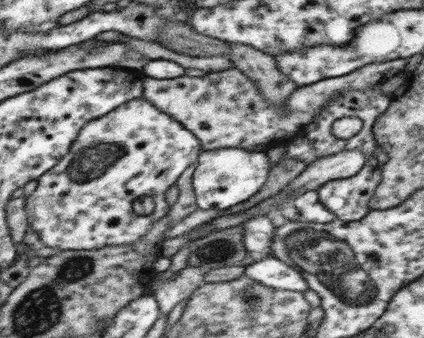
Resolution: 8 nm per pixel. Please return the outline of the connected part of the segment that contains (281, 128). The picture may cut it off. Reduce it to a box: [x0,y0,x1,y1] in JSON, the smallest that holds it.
[144,59,408,152]

